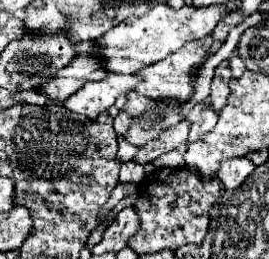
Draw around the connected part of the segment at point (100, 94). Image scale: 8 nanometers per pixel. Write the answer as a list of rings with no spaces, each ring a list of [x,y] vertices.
[[[108,73],[102,81],[84,85],[78,93],[68,97],[64,101],[64,107],[68,111],[86,115],[90,121],[94,121],[102,111],[106,111],[110,105],[114,105],[118,95],[130,93],[136,87],[136,81],[140,81],[140,77],[136,77],[136,75]]]

